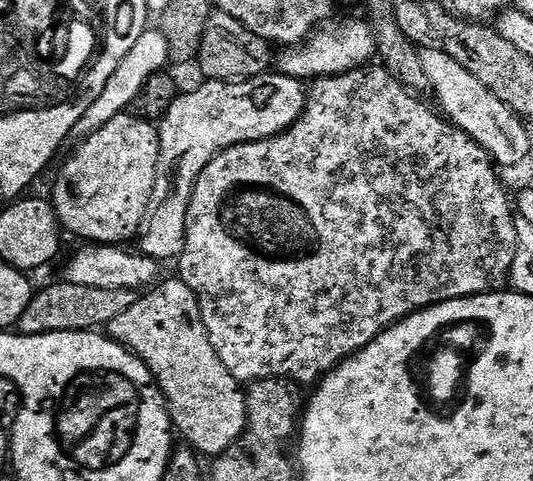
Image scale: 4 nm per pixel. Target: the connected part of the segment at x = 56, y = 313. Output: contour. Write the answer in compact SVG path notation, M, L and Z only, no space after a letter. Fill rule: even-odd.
M59 282L51 288L35 291L28 302L27 309L20 314L16 325L17 331L24 336L48 334L49 332L89 332L102 330L110 325L112 318L117 318L132 306L136 296L129 288L124 290L96 290L96 286L76 286Z

